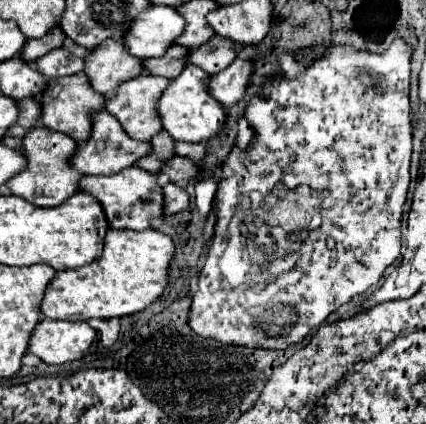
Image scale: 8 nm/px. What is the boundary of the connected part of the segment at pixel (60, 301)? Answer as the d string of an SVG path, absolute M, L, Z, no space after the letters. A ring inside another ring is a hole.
M107 230L105 248L99 260L75 270L63 270L53 276L41 300L41 314L57 320L121 318L141 312L155 302L167 286L173 240L157 230Z

